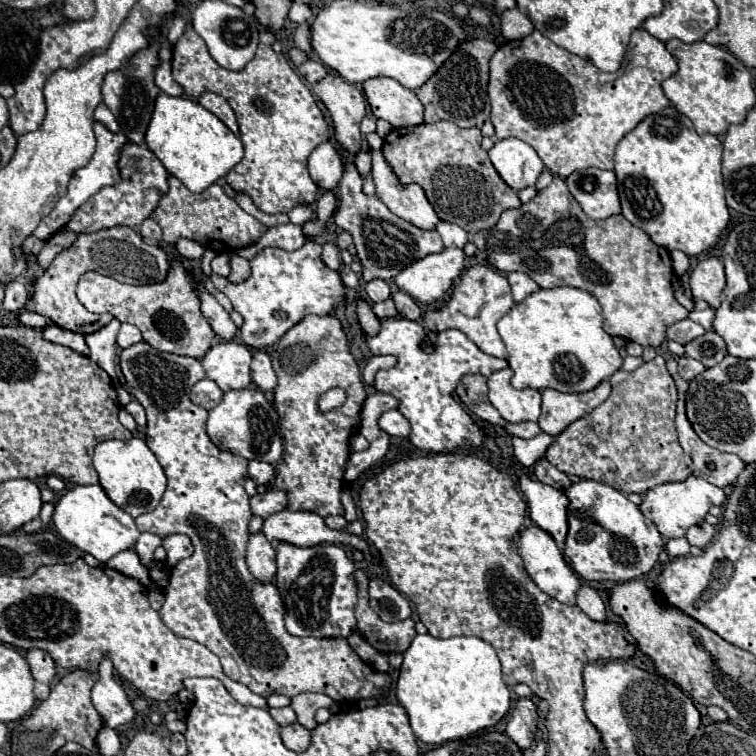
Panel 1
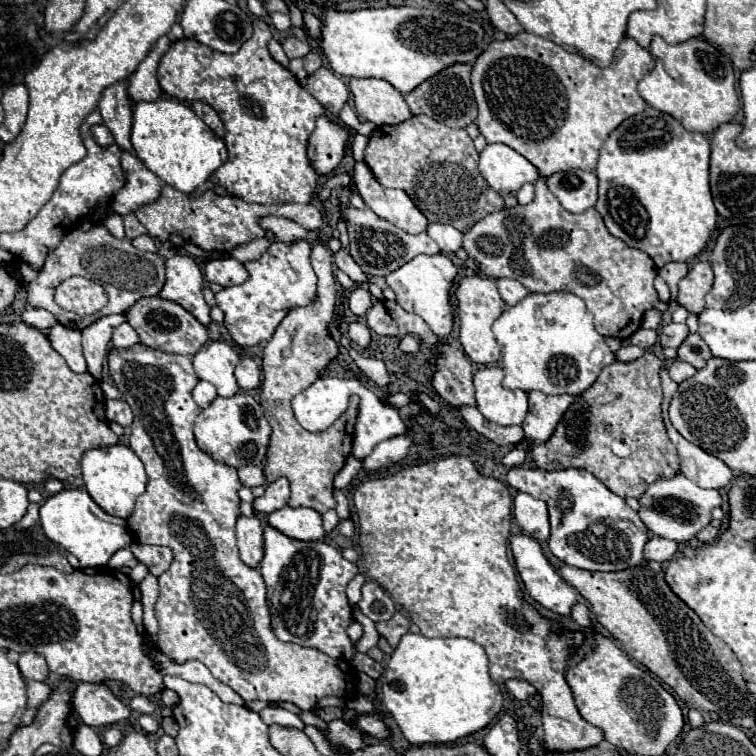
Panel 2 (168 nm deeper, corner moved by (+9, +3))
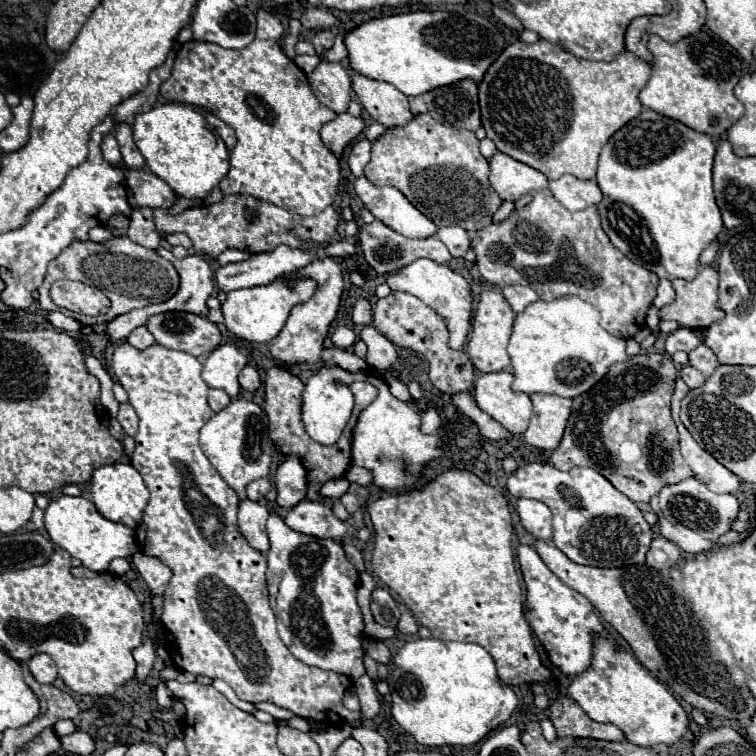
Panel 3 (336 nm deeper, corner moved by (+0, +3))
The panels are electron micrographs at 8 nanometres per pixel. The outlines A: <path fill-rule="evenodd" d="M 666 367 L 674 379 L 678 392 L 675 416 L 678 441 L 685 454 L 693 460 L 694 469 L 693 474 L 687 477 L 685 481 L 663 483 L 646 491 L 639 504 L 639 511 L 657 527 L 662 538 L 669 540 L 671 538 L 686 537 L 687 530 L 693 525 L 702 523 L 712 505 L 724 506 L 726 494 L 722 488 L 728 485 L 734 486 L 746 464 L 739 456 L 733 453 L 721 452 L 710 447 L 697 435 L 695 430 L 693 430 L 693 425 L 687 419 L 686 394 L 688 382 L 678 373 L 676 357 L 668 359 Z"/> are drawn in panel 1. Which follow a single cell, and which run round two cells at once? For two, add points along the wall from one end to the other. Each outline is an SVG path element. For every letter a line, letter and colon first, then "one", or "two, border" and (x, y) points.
A: two, border (693, 474), (697, 474), (721, 488)

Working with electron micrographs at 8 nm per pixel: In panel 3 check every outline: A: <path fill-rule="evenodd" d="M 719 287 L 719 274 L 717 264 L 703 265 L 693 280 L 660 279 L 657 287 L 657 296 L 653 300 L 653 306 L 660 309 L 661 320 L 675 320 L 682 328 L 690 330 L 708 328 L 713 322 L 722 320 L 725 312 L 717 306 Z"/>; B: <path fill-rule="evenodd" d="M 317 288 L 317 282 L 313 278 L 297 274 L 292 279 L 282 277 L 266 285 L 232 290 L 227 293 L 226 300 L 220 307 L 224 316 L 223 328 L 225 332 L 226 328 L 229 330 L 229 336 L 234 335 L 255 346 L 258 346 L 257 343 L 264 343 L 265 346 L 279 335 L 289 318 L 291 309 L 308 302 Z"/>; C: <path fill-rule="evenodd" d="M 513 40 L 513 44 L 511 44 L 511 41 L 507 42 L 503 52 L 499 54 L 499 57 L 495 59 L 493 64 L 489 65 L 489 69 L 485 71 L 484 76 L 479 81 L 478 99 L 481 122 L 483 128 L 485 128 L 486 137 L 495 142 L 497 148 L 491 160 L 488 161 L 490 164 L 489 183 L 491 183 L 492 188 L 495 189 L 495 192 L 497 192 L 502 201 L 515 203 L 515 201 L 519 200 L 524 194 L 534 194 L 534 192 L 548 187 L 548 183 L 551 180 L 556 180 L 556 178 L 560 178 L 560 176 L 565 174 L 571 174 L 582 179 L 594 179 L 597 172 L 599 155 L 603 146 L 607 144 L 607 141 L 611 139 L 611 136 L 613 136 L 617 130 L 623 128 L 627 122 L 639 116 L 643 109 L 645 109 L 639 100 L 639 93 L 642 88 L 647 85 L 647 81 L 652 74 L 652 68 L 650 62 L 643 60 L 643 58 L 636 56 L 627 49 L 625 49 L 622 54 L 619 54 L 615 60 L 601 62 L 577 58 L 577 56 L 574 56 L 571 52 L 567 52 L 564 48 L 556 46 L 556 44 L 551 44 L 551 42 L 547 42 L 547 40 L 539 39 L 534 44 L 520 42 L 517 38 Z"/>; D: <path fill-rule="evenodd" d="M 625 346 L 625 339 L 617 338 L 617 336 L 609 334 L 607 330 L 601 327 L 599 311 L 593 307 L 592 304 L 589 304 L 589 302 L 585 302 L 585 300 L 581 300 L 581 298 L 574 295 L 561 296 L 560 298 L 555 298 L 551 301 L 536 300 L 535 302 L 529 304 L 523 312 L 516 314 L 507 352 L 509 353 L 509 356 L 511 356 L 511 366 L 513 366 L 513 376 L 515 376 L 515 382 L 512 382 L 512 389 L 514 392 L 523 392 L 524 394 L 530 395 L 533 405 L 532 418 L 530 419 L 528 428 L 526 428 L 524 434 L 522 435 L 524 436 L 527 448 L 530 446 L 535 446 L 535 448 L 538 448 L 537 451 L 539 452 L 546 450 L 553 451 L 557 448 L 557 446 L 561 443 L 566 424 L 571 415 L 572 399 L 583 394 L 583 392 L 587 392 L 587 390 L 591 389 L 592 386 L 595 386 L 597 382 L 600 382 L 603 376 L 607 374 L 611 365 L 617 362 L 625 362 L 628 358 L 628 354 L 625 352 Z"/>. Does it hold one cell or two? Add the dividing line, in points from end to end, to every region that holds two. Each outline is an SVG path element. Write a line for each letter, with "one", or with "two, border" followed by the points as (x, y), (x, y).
A: two, border (672, 281), (671, 284), (675, 294), (674, 299), (660, 309)
B: one
C: two, border (497, 151), (503, 151), (516, 159), (528, 163), (541, 171), (550, 180)
D: two, border (530, 395), (535, 392), (543, 392), (571, 399)

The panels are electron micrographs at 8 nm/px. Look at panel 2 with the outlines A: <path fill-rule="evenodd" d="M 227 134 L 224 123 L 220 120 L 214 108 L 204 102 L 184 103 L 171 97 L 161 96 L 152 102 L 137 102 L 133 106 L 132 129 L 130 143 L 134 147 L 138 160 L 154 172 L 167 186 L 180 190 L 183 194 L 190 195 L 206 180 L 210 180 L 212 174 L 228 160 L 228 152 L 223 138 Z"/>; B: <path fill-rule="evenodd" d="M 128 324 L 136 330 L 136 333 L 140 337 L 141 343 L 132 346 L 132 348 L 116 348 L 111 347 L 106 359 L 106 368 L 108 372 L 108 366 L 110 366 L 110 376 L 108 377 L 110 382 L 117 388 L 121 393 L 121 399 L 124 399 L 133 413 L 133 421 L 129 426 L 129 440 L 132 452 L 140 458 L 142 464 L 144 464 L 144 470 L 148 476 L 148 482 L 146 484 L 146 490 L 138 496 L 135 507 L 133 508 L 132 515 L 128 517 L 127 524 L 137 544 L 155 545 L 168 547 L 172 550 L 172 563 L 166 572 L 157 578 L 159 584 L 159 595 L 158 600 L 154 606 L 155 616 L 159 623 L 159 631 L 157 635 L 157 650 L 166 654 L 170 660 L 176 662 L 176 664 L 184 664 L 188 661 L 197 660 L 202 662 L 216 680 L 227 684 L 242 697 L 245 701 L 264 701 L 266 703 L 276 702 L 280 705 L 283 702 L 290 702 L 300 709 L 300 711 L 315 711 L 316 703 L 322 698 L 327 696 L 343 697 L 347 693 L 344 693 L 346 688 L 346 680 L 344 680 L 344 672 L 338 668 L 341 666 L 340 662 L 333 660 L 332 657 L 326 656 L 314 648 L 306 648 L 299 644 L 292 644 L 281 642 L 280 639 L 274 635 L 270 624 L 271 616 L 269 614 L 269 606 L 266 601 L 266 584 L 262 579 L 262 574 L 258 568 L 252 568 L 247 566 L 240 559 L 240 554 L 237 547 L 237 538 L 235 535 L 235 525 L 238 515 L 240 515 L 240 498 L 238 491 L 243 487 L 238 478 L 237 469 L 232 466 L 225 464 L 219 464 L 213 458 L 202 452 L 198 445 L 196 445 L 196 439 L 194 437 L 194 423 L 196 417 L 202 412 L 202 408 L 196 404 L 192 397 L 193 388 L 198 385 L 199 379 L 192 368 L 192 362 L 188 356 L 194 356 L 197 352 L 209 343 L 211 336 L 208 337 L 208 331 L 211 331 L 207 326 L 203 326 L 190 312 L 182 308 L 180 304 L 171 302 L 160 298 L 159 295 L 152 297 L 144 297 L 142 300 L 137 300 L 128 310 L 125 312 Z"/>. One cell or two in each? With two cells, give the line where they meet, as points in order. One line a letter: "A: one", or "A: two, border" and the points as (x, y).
A: two, border (190, 104), (191, 109), (222, 139)
B: two, border (141, 343), (170, 353), (180, 353), (187, 356)

